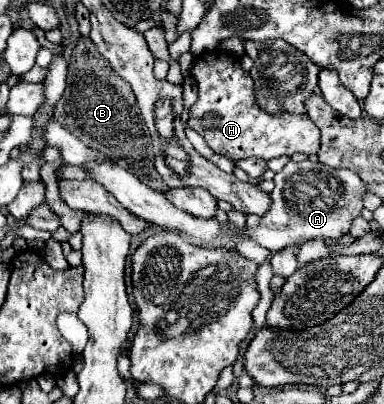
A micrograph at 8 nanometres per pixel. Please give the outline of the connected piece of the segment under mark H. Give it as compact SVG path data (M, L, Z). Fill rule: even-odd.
M222 50L204 52L196 58L192 66L192 78L198 84L198 100L190 108L188 126L196 130L206 144L230 160L240 158L262 158L272 160L278 156L292 156L294 152L312 154L320 148L320 130L308 114L284 112L280 116L270 116L256 102L254 80L240 66L240 58Z

